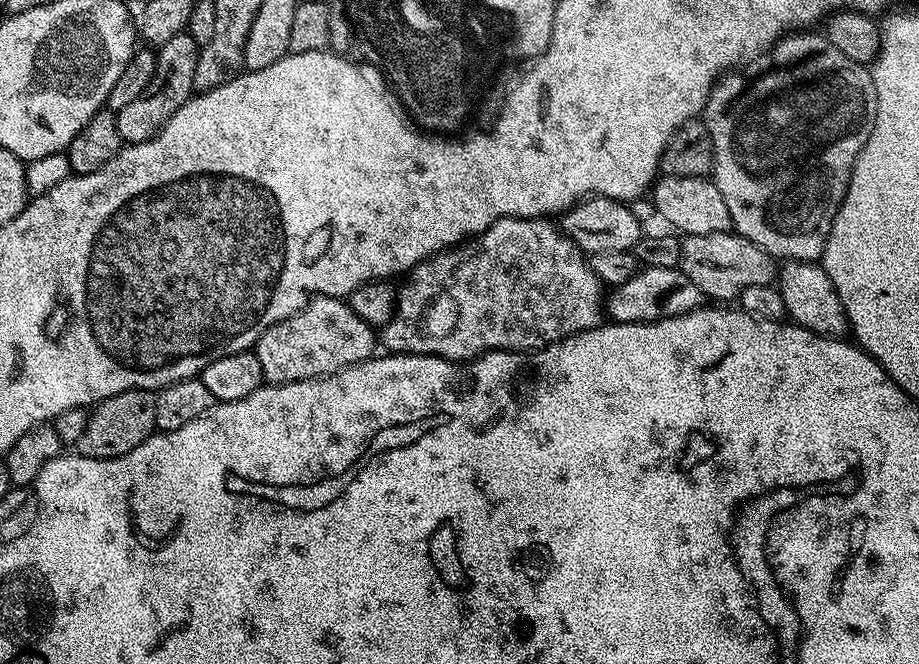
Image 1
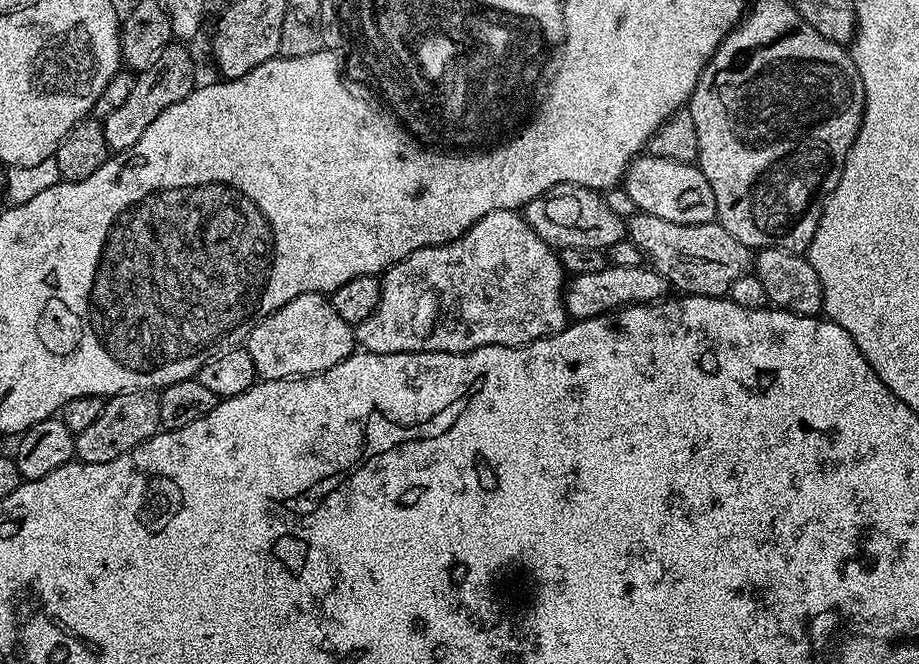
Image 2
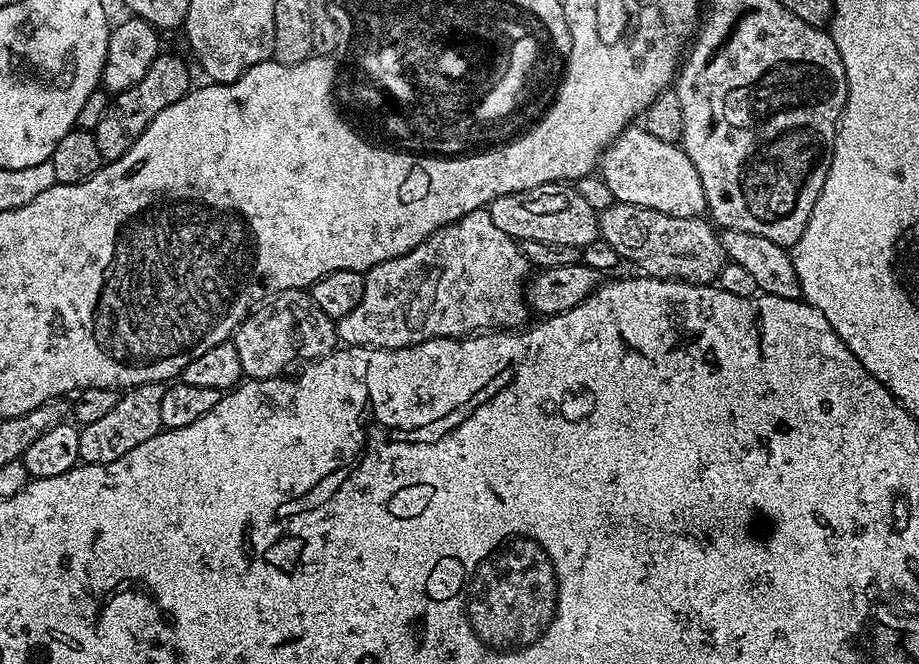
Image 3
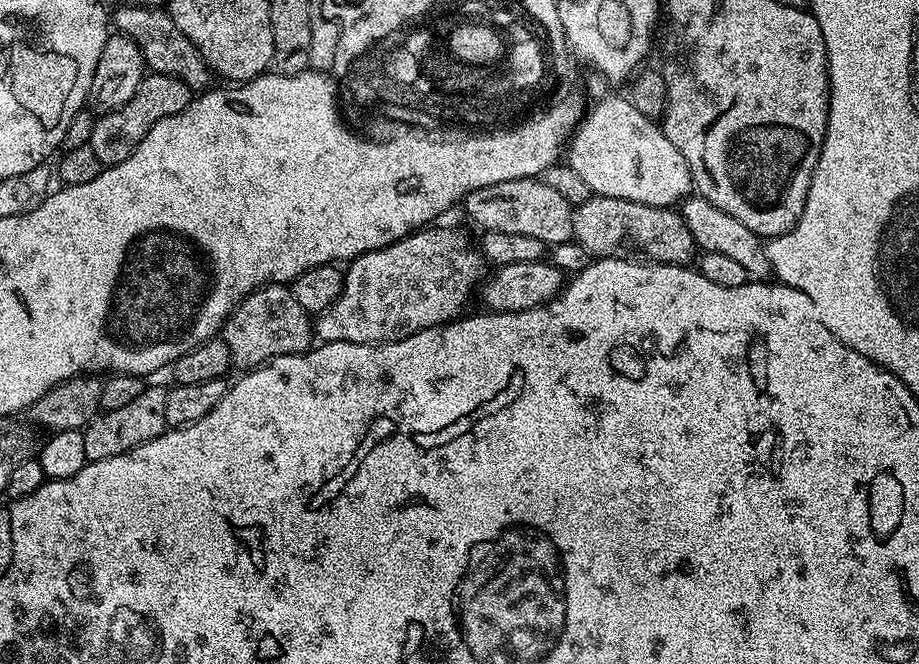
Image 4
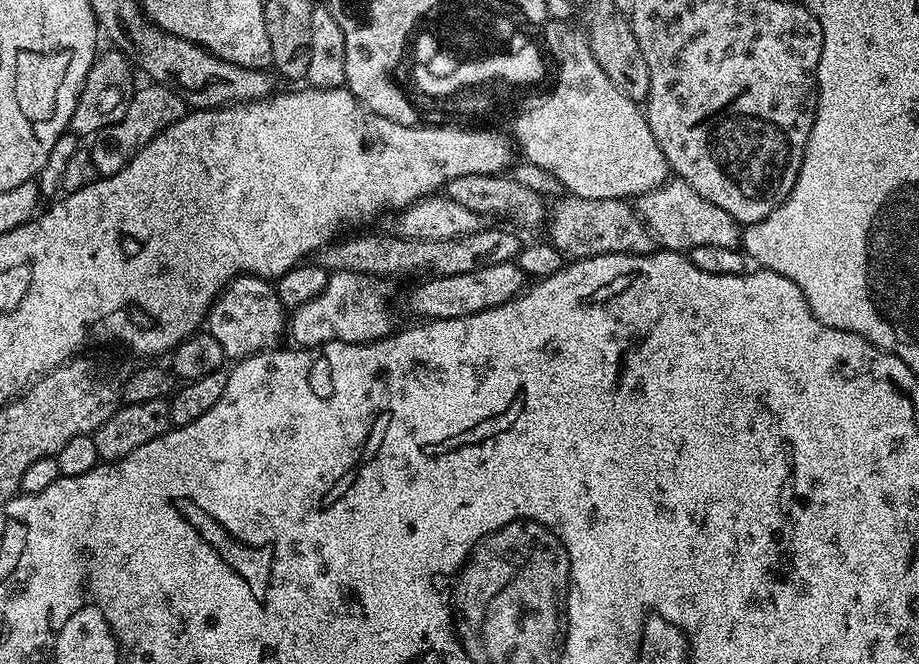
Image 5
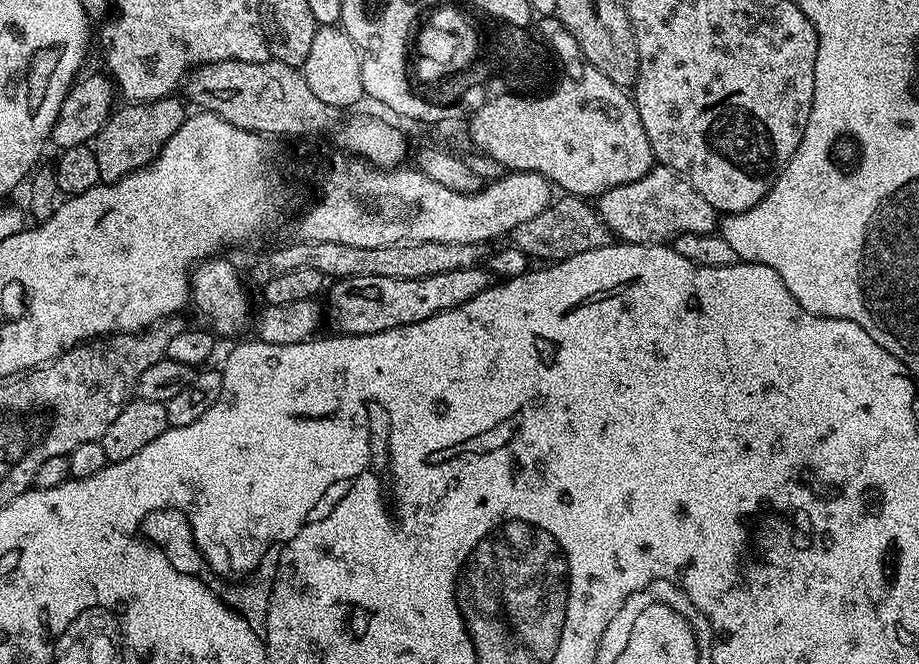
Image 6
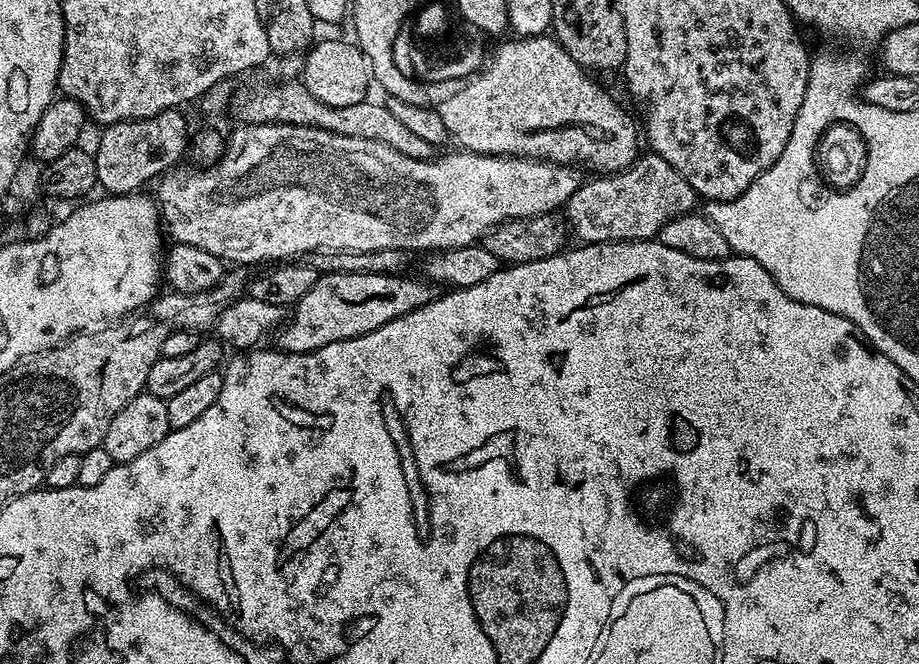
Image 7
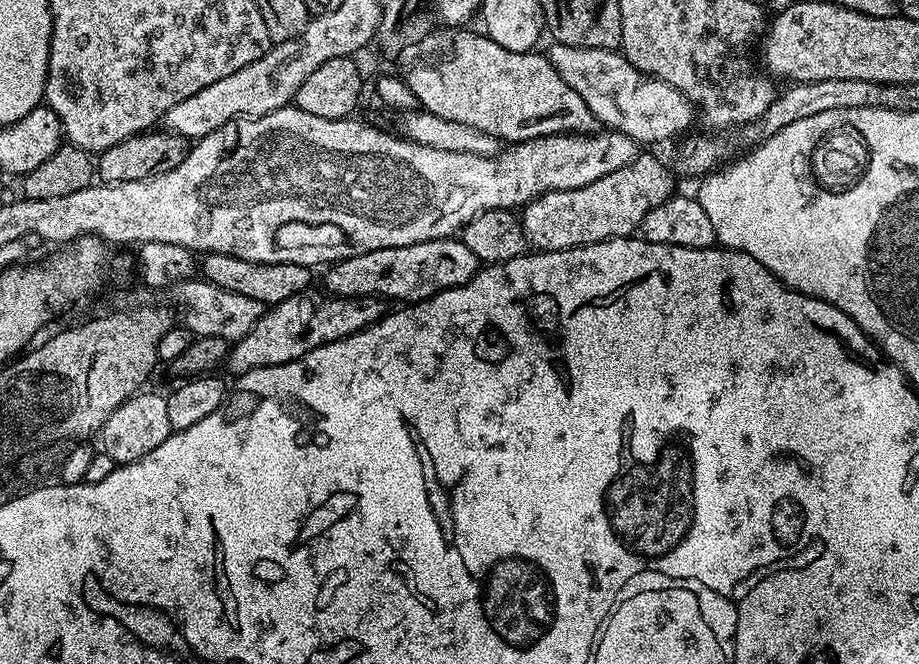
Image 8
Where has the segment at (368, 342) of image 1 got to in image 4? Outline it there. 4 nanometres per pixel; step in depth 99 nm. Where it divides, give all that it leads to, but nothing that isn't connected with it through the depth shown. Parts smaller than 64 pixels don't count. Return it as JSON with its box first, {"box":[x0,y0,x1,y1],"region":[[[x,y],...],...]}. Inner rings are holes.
{"box":[222,284,314,370],"region":[[[266,284],[251,292],[240,305],[229,314],[224,321],[222,338],[226,347],[230,350],[230,358],[233,365],[240,370],[259,368],[261,364],[267,364],[269,360],[279,356],[297,356],[299,352],[309,351],[314,341],[314,320],[302,306],[298,306],[291,287],[282,284]]]}

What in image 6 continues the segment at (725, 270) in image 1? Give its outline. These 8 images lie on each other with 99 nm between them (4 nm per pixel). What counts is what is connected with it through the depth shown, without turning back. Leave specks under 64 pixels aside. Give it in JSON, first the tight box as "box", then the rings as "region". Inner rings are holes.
{"box":[514,194,610,258],"region":[[[564,194],[553,199],[548,208],[538,214],[538,218],[517,228],[514,239],[515,247],[527,252],[529,257],[536,258],[553,252],[553,257],[563,258],[582,254],[586,250],[594,250],[609,243],[610,231],[600,213],[587,199]]]}

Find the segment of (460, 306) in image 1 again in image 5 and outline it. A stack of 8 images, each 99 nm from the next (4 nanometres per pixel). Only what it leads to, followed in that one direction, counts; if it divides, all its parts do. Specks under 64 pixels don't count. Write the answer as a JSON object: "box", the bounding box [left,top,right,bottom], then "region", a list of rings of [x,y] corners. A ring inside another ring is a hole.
{"box":[290,272,394,348],"region":[[[333,272],[320,296],[294,309],[290,316],[290,340],[302,348],[320,348],[330,342],[371,344],[394,331],[388,309],[388,288],[383,279],[362,272]]]}

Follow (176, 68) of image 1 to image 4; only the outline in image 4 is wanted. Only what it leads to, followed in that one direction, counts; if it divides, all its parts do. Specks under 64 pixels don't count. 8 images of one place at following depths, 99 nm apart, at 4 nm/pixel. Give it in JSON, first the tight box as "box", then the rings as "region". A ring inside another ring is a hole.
{"box":[88,72,193,166],"region":[[[157,72],[145,75],[138,90],[134,90],[134,98],[130,98],[130,102],[126,102],[126,106],[113,112],[105,112],[95,121],[88,145],[94,150],[101,166],[126,162],[126,158],[130,158],[130,154],[134,154],[138,142],[142,142],[142,138],[146,138],[146,134],[150,134],[150,130],[155,124],[162,122],[162,118],[170,118],[174,114],[186,110],[186,106],[193,98],[193,89],[188,88],[178,78],[170,78],[166,74]]]}

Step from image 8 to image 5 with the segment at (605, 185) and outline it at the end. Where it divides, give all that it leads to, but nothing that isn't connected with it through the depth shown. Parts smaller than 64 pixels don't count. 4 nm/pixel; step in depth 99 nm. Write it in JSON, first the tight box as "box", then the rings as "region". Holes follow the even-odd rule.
{"box":[634,179,741,254],"region":[[[669,179],[653,192],[639,197],[634,207],[659,247],[669,252],[684,254],[694,246],[741,247],[741,225],[737,224],[733,216],[726,214],[722,206],[706,202],[706,198],[702,198],[702,194],[698,194],[698,190],[694,190],[694,186],[690,186],[685,180]]]}

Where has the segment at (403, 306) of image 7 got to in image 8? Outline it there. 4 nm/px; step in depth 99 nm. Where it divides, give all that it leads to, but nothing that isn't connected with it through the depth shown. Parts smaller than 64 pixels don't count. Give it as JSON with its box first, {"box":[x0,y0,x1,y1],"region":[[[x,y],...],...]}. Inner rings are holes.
{"box":[226,290,385,377],"region":[[[320,290],[299,292],[294,294],[294,298],[286,298],[286,302],[271,305],[260,315],[258,322],[250,326],[250,334],[229,347],[226,368],[232,371],[233,377],[237,377],[246,374],[251,368],[294,362],[318,346],[338,342],[368,328],[385,312],[385,301],[379,296],[334,296]]]}

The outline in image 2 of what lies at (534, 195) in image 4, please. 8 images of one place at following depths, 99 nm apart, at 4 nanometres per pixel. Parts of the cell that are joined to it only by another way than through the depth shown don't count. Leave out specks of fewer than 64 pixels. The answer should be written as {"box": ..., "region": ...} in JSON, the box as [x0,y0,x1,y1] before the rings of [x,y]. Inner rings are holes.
{"box":[522,184,626,250],"region":[[[577,184],[556,185],[549,192],[525,204],[522,215],[526,223],[557,250],[570,246],[607,250],[611,244],[626,236],[625,221],[610,210],[605,197],[599,191]]]}

